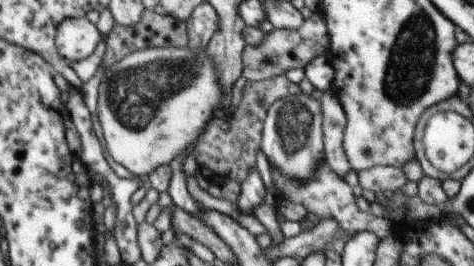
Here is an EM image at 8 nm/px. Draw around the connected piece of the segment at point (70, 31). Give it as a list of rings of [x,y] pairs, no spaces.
[[[87,17],[67,19],[59,26],[56,36],[58,53],[67,60],[77,62],[93,54],[101,42],[101,34]]]

